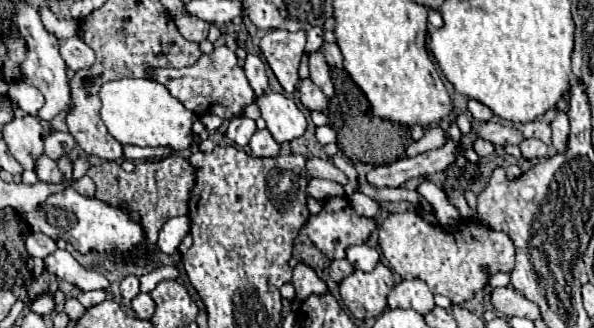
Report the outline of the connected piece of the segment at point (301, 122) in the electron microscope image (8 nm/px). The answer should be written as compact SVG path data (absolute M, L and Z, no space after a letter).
M271 92L271 94L263 94L257 100L257 104L263 120L267 122L267 130L279 144L303 136L307 128L307 120L291 98Z

